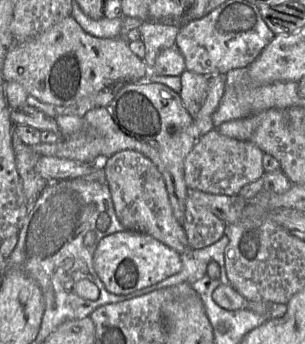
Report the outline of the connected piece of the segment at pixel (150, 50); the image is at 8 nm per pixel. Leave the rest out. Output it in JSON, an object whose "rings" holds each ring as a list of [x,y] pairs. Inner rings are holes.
{"rings":[[[144,21],[139,28],[145,45],[144,63],[152,70],[157,55],[164,49],[175,46],[180,25],[163,24],[158,21]]]}

